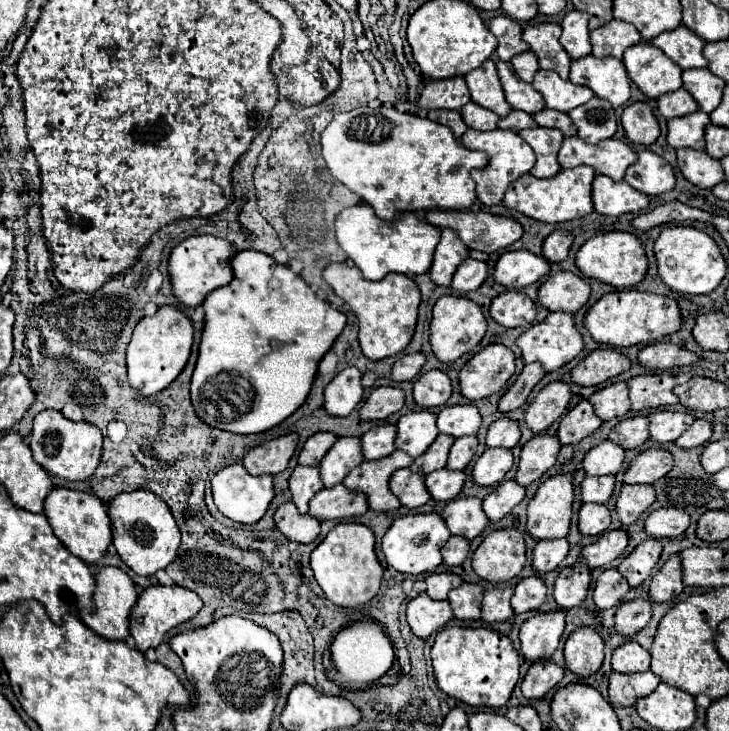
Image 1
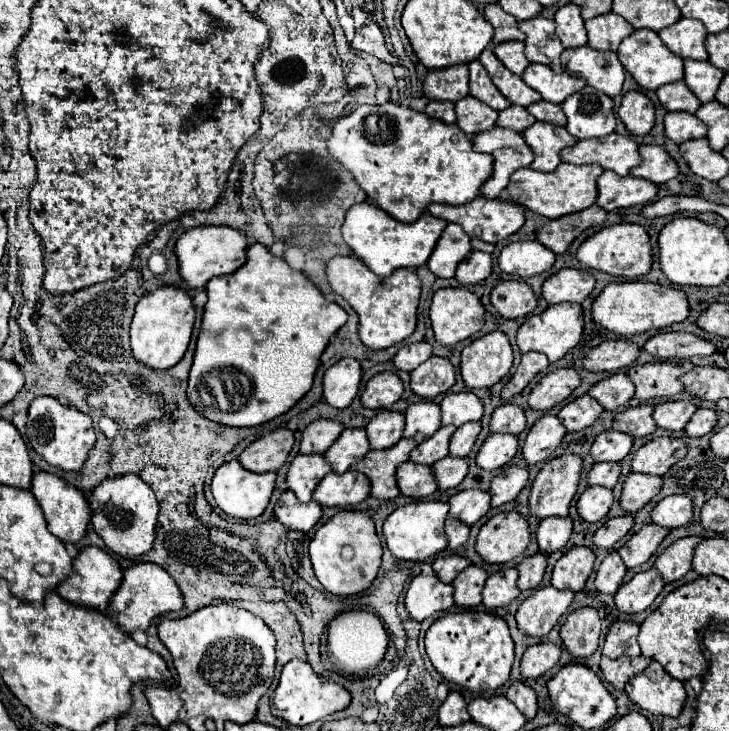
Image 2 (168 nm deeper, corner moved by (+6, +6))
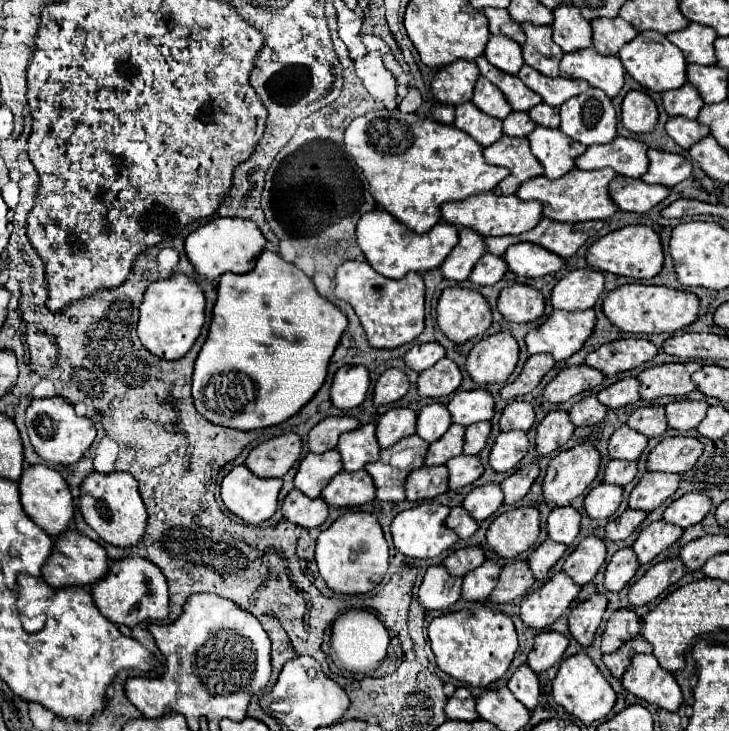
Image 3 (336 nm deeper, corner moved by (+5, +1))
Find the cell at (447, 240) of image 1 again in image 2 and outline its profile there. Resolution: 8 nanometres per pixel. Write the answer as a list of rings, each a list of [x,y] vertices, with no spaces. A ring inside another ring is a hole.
[[[448,224],[428,260],[428,268],[438,278],[454,278],[458,264],[470,252],[470,236],[460,228],[460,224]]]

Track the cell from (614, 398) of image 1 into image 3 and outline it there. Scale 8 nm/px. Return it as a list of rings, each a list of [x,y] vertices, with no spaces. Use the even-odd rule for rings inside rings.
[[[635,377],[621,379],[607,389],[601,389],[597,399],[607,407],[607,409],[619,409],[629,403],[639,401],[639,381]]]

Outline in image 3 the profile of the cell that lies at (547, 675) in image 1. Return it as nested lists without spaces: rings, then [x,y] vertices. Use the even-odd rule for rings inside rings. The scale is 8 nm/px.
[[[553,631],[539,633],[535,637],[535,647],[531,649],[531,653],[527,657],[527,665],[537,675],[547,671],[549,667],[553,667],[561,659],[567,645],[569,645],[569,639],[565,635],[561,635],[561,633],[553,633]]]

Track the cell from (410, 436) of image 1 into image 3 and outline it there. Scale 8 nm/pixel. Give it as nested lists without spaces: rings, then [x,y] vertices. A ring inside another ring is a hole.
[[[431,403],[417,413],[417,435],[427,443],[437,441],[451,427],[451,417],[445,405]]]

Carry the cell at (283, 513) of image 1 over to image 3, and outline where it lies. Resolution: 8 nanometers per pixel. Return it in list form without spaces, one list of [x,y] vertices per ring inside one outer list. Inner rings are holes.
[[[293,489],[283,499],[281,511],[283,511],[283,517],[287,521],[291,521],[293,525],[305,527],[305,529],[319,527],[327,519],[327,515],[329,515],[329,507],[327,507],[327,503],[321,497],[309,499],[301,491],[297,491],[297,489]]]

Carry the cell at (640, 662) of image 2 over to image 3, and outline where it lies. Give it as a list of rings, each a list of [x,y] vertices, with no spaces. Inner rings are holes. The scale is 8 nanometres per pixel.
[[[637,637],[629,643],[625,643],[619,651],[615,653],[609,653],[609,655],[603,655],[603,663],[607,665],[607,669],[611,671],[611,675],[615,679],[621,679],[621,673],[625,673],[625,669],[629,667],[629,661],[633,659],[633,655],[637,653],[653,653],[651,645],[643,639],[643,637]]]

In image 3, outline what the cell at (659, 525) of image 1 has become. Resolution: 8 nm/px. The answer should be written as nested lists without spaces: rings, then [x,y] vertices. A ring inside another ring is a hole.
[[[687,493],[681,499],[673,501],[665,513],[663,519],[671,525],[677,525],[681,529],[687,529],[695,523],[699,523],[711,509],[711,499],[701,493]]]

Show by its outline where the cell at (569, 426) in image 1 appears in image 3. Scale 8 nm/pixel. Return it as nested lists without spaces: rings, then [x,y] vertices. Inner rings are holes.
[[[591,395],[591,397],[585,397],[571,407],[569,419],[575,427],[589,427],[589,425],[603,421],[605,413],[607,413],[607,407],[603,403],[599,403],[595,395]]]

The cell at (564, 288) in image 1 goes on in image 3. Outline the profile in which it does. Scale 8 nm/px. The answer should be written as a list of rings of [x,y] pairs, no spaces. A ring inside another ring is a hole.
[[[577,269],[567,273],[551,291],[551,303],[555,309],[577,311],[577,309],[591,309],[601,291],[603,291],[605,277],[601,271],[595,269]]]

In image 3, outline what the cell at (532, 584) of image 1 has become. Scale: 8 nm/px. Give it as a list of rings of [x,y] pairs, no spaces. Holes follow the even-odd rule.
[[[543,541],[527,559],[531,571],[533,571],[533,577],[537,581],[545,581],[547,579],[547,573],[549,569],[561,559],[561,555],[565,553],[565,545],[563,543],[555,543],[555,541]]]

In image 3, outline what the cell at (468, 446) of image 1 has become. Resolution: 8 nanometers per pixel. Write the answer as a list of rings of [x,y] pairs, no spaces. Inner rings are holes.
[[[473,423],[473,425],[469,425],[467,433],[465,433],[463,455],[479,455],[479,451],[487,443],[489,431],[491,431],[491,423]]]

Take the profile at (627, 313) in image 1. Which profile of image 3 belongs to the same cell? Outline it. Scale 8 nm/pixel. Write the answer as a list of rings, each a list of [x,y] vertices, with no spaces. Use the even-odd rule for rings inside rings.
[[[631,283],[613,289],[603,301],[603,313],[607,319],[627,333],[673,333],[697,319],[699,311],[699,297],[693,293],[677,291],[671,287],[657,287],[657,285],[643,285]]]

